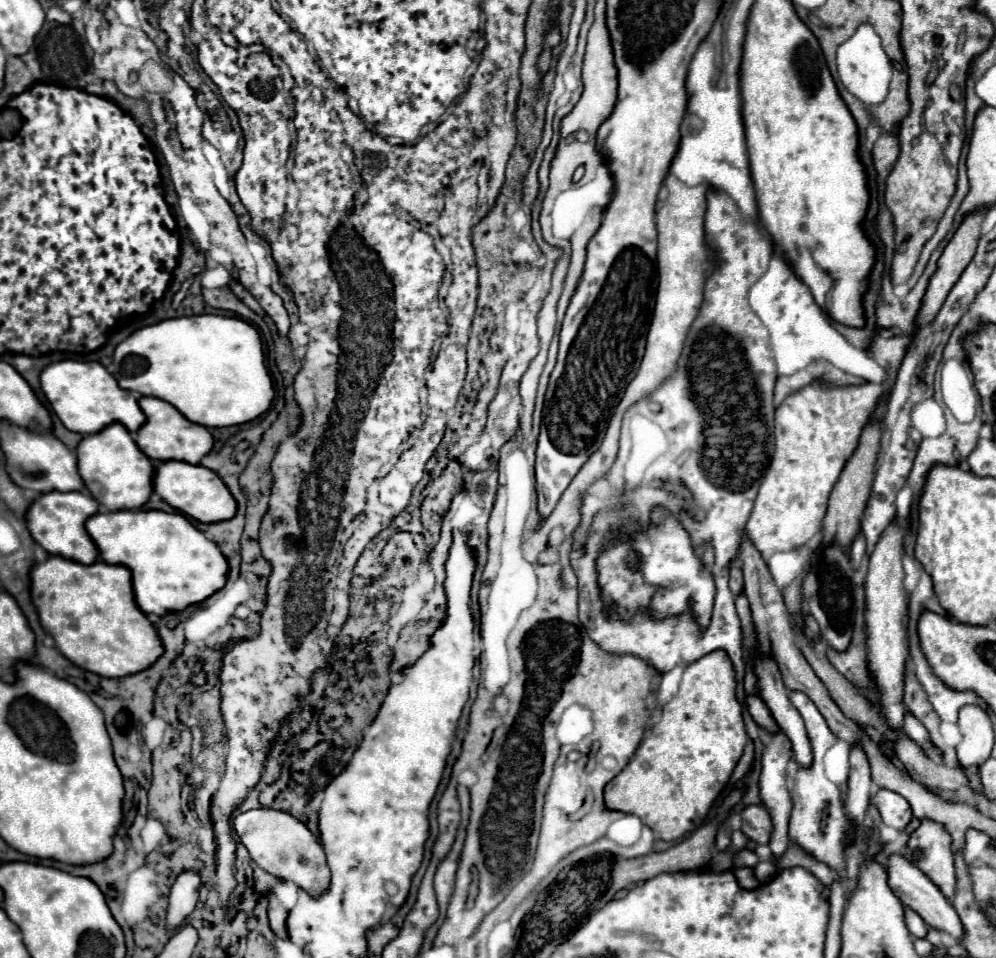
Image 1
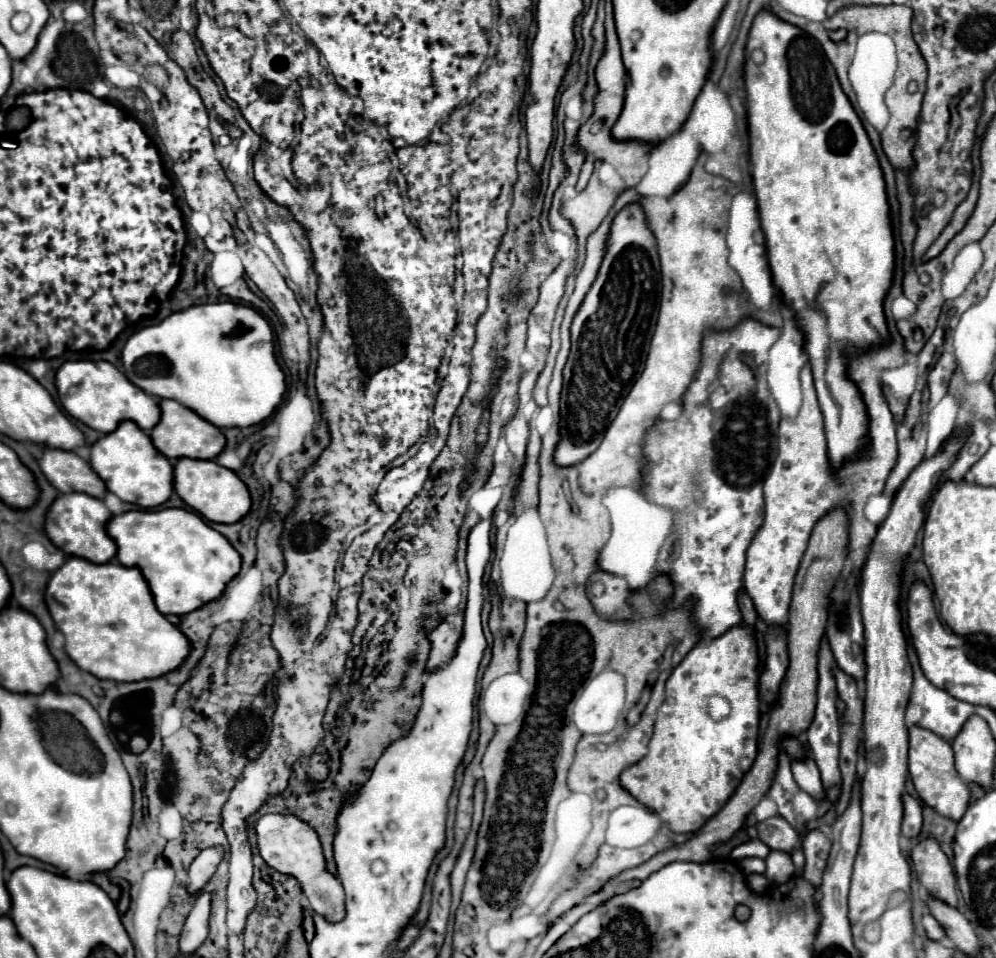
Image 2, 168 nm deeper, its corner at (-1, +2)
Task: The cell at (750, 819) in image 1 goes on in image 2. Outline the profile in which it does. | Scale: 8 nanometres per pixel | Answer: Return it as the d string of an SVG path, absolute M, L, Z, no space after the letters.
M779 815L769 817L767 821L759 823L757 831L759 831L759 839L771 849L779 849L779 851L791 853L795 847L801 845L799 833L793 831L793 827Z

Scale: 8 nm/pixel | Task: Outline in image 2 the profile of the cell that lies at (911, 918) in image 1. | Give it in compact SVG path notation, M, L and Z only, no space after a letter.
M923 915L921 925L923 925L923 929L925 929L925 933L927 933L927 937L929 937L929 939L933 939L933 941L941 941L941 939L945 937L943 927L935 921L935 917L933 917L933 915Z

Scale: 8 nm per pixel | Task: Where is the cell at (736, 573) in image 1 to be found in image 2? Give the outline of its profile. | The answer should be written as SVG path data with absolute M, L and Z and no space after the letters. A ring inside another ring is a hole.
M741 589L737 599L740 610L743 611L745 627L733 627L733 629L729 629L725 635L721 635L721 637L717 637L717 639L709 639L709 641L703 641L701 645L695 645L695 647L687 653L687 657L673 669L673 673L671 673L671 677L667 679L667 685L665 685L665 701L663 701L663 705L657 709L655 731L653 731L653 737L651 737L651 741L649 741L649 751L647 751L647 755L645 755L641 761L637 761L635 765L629 765L627 769L623 769L623 773L619 775L621 787L623 787L625 791L629 791L629 793L631 793L639 803L643 803L647 809L651 809L653 813L657 813L657 817L661 819L661 823L665 823L673 833L695 833L695 831L699 831L699 829L703 827L703 823L705 823L709 817L713 817L713 815L725 805L725 801L733 795L733 791L737 789L739 781L741 781L743 775L749 771L749 767L753 765L755 755L757 755L757 733L759 733L759 697L757 697L757 691L759 691L759 689L757 689L757 681L759 681L759 673L757 673L757 649L755 649L755 639L753 639L753 635L751 635L751 627L755 627L755 623L759 621L759 615L757 615L757 611L755 611L755 607L753 607L753 601L751 601L751 597L747 595L746 591ZM711 695L721 695L721 697L727 699L729 705L731 705L729 715L723 717L721 721L715 721L715 719L709 715L709 711L707 711L707 699L709 699Z

